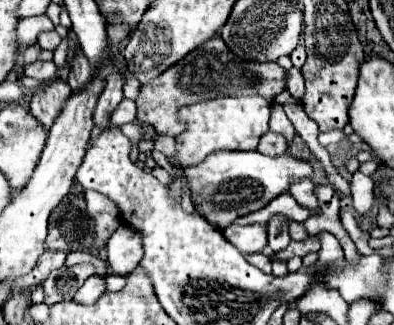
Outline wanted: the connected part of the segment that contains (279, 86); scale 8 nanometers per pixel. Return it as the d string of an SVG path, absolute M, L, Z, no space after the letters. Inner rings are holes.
M213 36L205 44L191 50L185 58L181 58L177 64L173 64L169 70L153 78L151 82L141 86L141 92L137 96L137 118L141 122L149 122L159 134L177 136L187 126L177 118L177 110L181 106L197 104L203 100L219 98L219 96L241 96L241 94L259 94L265 96L269 102L285 90L285 70L277 66L275 62L249 62L241 60L239 56L229 54L227 44L221 40L221 36Z

